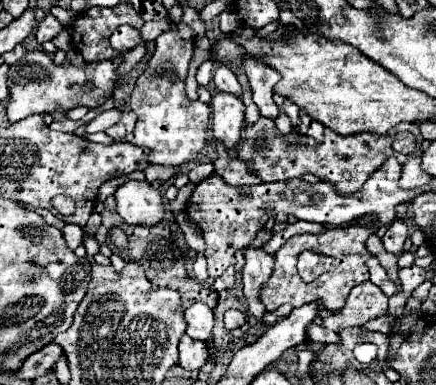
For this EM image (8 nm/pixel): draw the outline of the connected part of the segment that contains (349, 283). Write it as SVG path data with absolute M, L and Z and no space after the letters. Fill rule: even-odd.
M347 225L347 227L335 227L335 229L327 229L321 233L303 233L303 235L293 235L287 243L281 245L281 249L275 253L275 267L273 273L269 277L267 283L263 283L261 287L261 303L265 305L265 309L269 313L273 313L279 305L283 303L291 303L293 307L301 307L305 303L317 303L319 307L325 307L331 313L341 313L341 309L345 307L347 295L349 291L367 281L369 279L369 269L367 269L367 259L371 257L371 253L365 247L365 241L371 233L377 231L377 225ZM305 249L313 249L319 253L325 253L329 257L333 257L333 265L329 267L327 273L323 273L319 279L315 279L313 283L305 283L301 281L301 277L297 277L297 257L301 251Z

